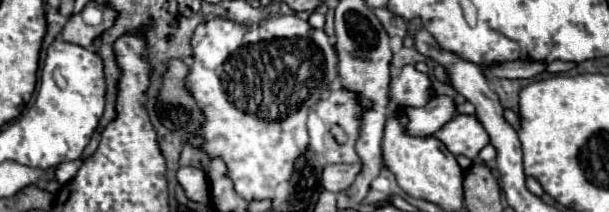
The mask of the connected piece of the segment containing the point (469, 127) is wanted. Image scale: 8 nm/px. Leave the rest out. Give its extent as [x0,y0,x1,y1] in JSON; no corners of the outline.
[435,114,489,160]

